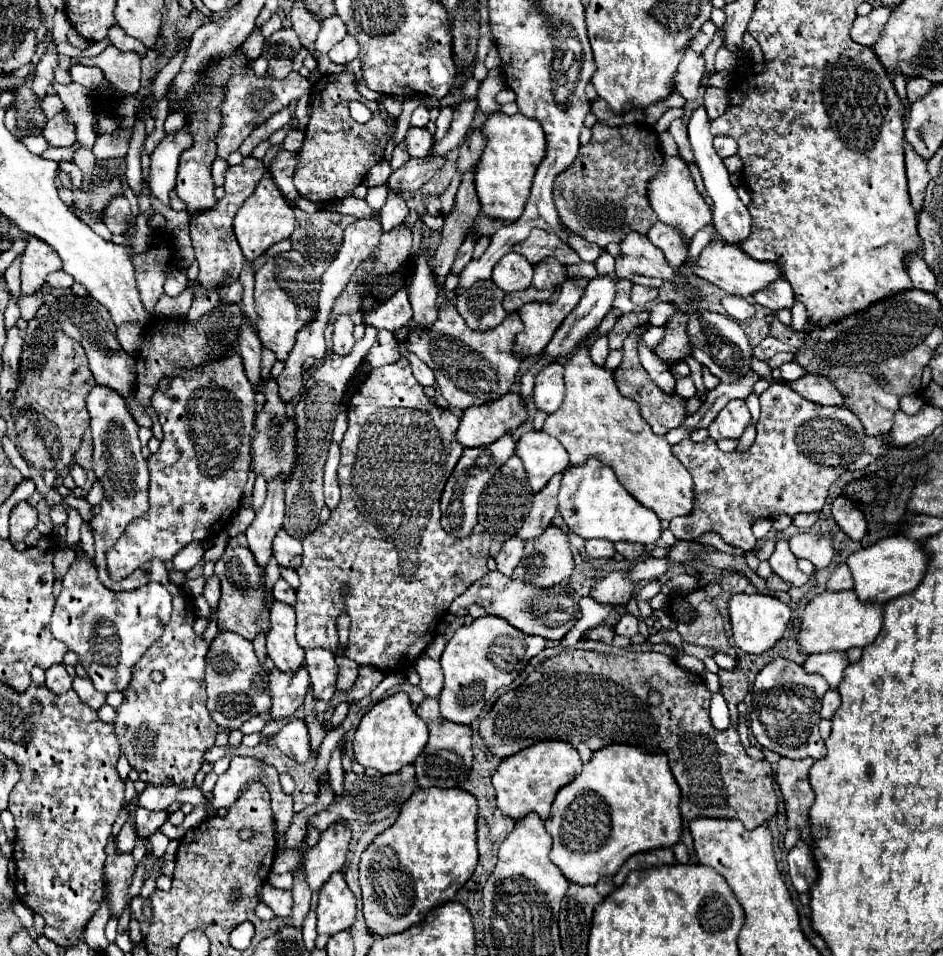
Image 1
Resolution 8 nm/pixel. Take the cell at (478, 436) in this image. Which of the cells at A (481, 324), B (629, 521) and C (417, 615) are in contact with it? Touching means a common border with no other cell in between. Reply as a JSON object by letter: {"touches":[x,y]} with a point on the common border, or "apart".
{"A":"apart","B":"apart","C":{"touches":[456,435]}}

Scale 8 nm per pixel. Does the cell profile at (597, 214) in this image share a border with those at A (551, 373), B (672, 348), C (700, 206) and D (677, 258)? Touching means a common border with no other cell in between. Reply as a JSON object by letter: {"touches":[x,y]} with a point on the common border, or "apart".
{"A":"apart","B":"apart","C":{"touches":[647,194]},"D":{"touches":[651,227]}}

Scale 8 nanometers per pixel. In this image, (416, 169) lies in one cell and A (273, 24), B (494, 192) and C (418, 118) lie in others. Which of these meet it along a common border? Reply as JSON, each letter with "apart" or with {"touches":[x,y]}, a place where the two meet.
{"A":"apart","B":"apart","C":"apart"}

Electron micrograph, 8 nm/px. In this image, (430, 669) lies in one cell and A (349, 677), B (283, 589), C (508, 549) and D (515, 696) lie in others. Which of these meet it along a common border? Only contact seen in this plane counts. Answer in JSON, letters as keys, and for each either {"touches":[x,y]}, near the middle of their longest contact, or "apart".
{"A":"apart","B":"apart","C":"apart","D":"apart"}

